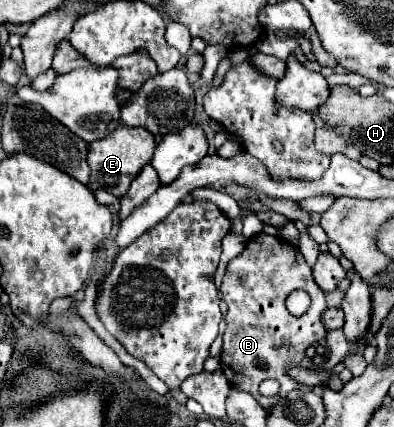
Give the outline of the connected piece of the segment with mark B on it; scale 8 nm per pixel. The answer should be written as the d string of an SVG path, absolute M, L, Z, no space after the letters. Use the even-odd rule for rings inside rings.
M264 232L252 236L248 240L244 252L228 264L220 292L228 306L224 352L220 358L222 372L226 374L226 378L232 386L236 386L244 392L250 392L268 410L286 392L298 388L298 384L286 376L288 364L314 368L314 362L308 360L306 350L310 346L314 346L316 342L324 340L324 334L326 334L326 330L320 322L320 314L326 310L324 292L320 292L320 288L316 288L312 270L310 270L308 262L304 260L302 252L296 246L292 246L290 242L286 242L278 236L264 234ZM238 274L244 274L246 280L238 282ZM296 288L306 290L312 298L308 312L300 318L292 316L284 304L288 294ZM262 364L266 364L268 368L264 370ZM268 378L274 378L280 382L280 396L264 398L260 394L258 388Z

